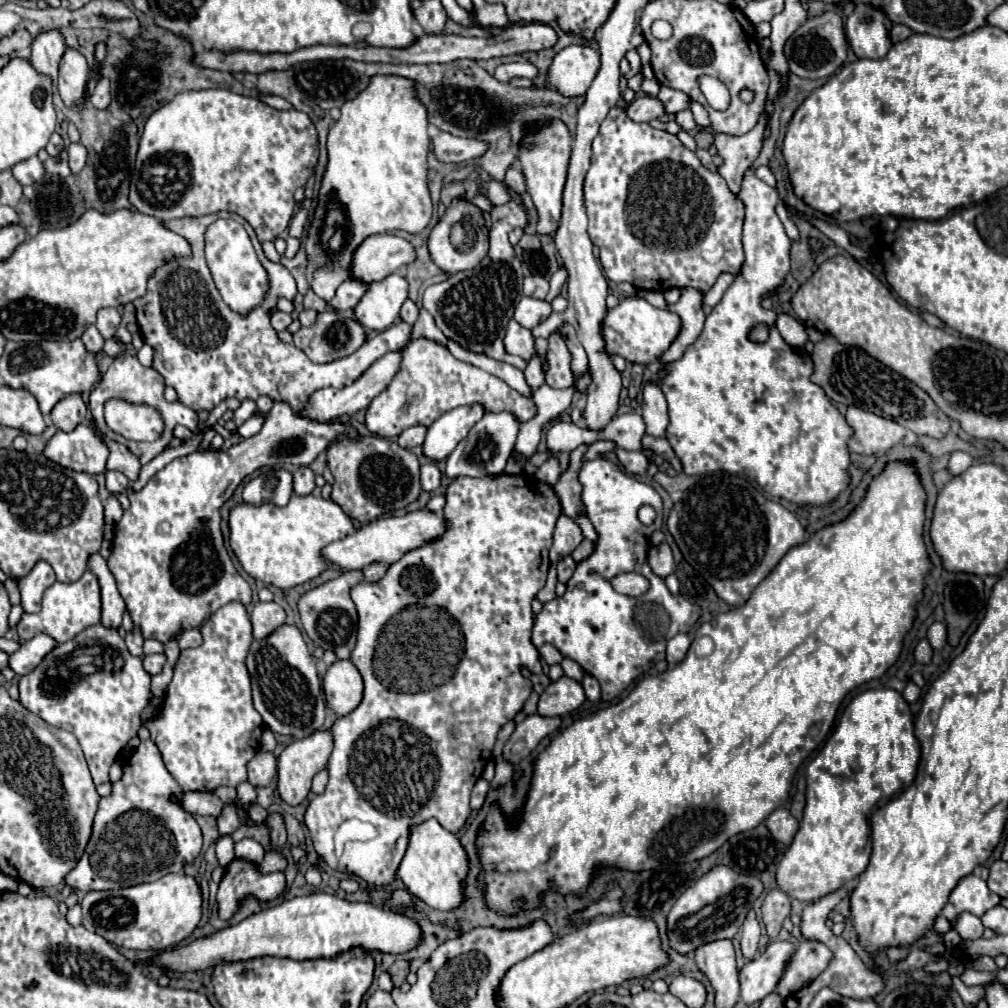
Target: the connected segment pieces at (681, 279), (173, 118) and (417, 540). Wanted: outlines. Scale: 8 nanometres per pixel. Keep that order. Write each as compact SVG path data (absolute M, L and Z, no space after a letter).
M620 107L610 109L610 113L606 115L606 119L600 125L600 131L598 131L596 139L592 141L592 163L590 163L590 169L588 169L586 179L584 179L584 209L586 209L588 221L590 221L588 235L590 235L592 243L600 249L600 263L604 267L606 277L612 283L628 281L636 289L646 289L646 291L666 291L670 287L678 287L678 289L696 287L696 289L706 293L714 285L714 281L720 273L728 271L728 273L736 275L742 267L744 251L742 251L740 231L742 231L742 219L744 219L744 203L736 195L732 195L726 181L718 173L710 173L706 167L702 167L698 157L692 151L688 151L678 141L676 135L652 129L648 123L634 123L626 117L626 113Z
M202 89L178 93L172 101L148 117L141 135L136 169L130 183L130 203L144 215L160 221L176 217L202 217L232 211L244 217L260 241L280 237L294 215L294 191L304 187L318 163L318 133L306 113L296 109L278 111L260 99L244 97L226 89Z
M414 511L406 513L404 517L378 517L376 521L370 521L368 525L362 525L348 537L334 541L322 549L324 561L328 561L334 569L340 571L352 571L352 569L364 569L370 563L382 563L382 565L392 565L398 561L406 551L422 547L424 543L430 543L438 539L446 529L446 523L440 515L432 511Z

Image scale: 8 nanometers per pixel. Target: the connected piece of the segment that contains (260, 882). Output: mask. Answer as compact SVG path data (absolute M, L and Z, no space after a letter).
M234 859L226 865L224 877L218 885L218 917L232 917L246 897L256 897L258 901L274 901L284 893L284 889L286 877L282 871L264 875L260 873L256 863L246 859Z

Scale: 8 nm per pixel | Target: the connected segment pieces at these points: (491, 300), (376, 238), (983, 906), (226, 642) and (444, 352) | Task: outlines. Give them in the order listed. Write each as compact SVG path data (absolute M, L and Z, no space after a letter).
M510 201L506 205L494 205L492 207L492 227L490 227L490 251L482 259L482 263L464 273L450 275L446 281L430 285L424 291L422 305L424 309L434 317L438 329L448 337L460 343L462 347L486 353L488 357L494 357L498 361L510 363L518 369L526 367L526 361L522 357L514 357L506 353L502 339L506 333L506 325L514 315L514 305L522 299L522 263L516 257L514 247L508 241L508 233L516 227L526 225L526 213L518 207L516 201Z
M378 233L366 237L352 253L352 279L362 283L380 281L414 261L414 247L396 235Z
M972 873L972 875L962 877L958 881L958 885L952 889L948 903L942 909L942 915L948 921L952 921L962 911L970 911L970 913L982 917L984 911L996 907L998 903L1000 903L1000 897L988 889L984 879L980 879Z
M228 603L220 607L210 619L204 621L200 631L204 635L204 645L180 653L164 705L154 719L144 721L144 727L150 731L150 739L160 749L166 769L182 789L216 791L218 787L238 787L246 781L246 765L258 753L264 721L252 705L250 677L246 669L246 655L252 643L252 625L244 605Z
M420 337L410 341L402 349L398 373L394 375L390 385L370 401L364 423L368 431L380 437L398 437L404 429L412 425L430 427L440 415L460 405L480 405L486 413L508 411L520 423L530 421L536 415L536 405L532 399L522 397L502 379L474 365L458 361L444 345Z

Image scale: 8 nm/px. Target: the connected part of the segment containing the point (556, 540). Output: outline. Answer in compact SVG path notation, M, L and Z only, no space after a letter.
M564 513L558 517L556 521L556 529L554 529L554 537L552 537L552 549L550 549L550 563L558 563L562 557L570 555L582 541L582 531L580 527L566 517Z

